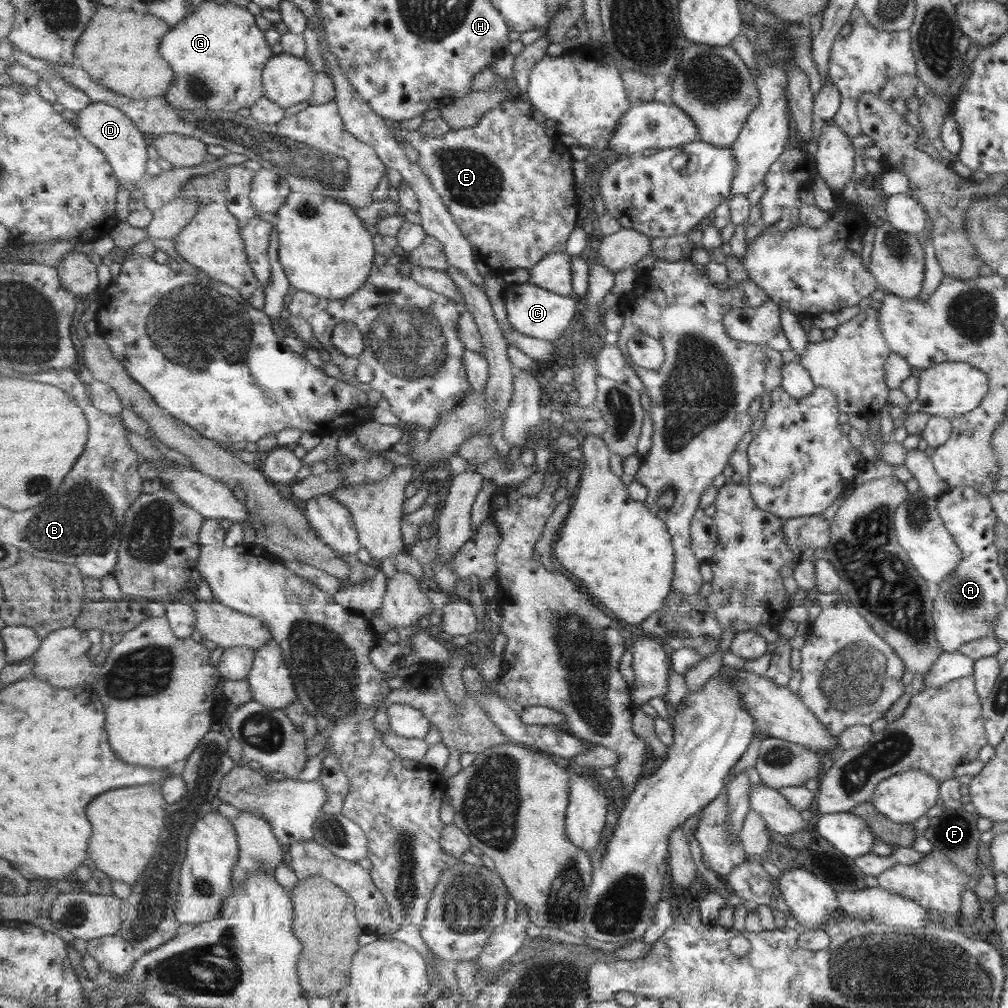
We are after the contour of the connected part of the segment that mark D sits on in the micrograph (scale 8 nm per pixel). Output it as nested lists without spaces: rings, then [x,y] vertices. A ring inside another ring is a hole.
[[[95,101],[77,113],[77,120],[78,130],[90,140],[94,149],[102,151],[112,164],[117,181],[130,192],[134,187],[140,187],[140,183],[148,176],[145,164],[149,160],[149,154],[147,154],[144,134],[140,132],[133,120],[119,108]]]

